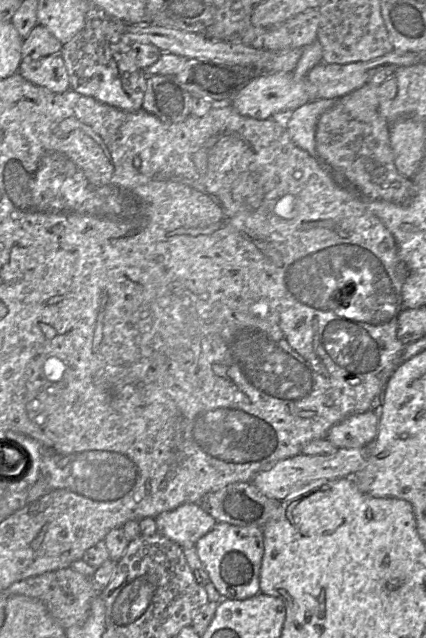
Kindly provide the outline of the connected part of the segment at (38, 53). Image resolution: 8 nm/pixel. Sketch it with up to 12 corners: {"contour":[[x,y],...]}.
{"contour":[[36,25],[23,40],[22,60],[60,54],[62,43]]}

